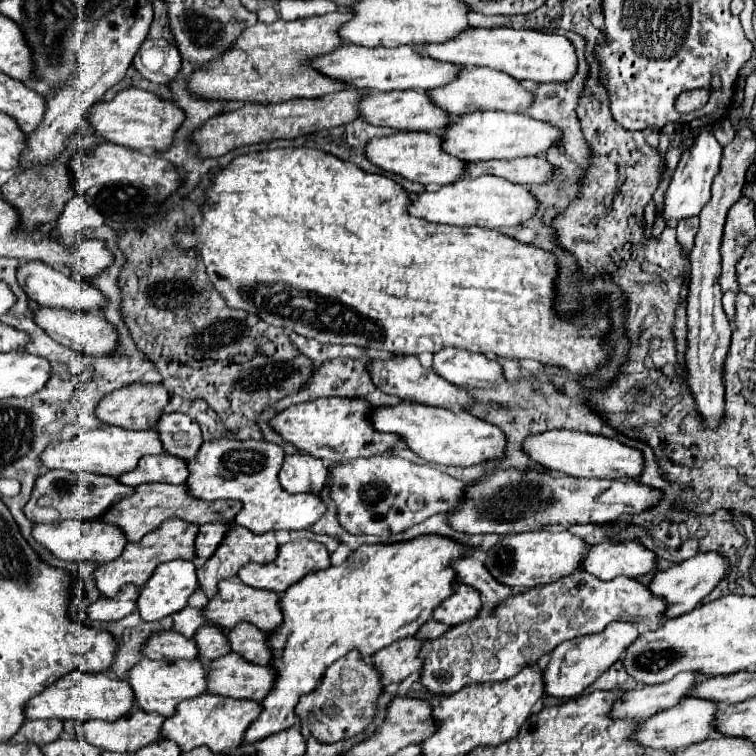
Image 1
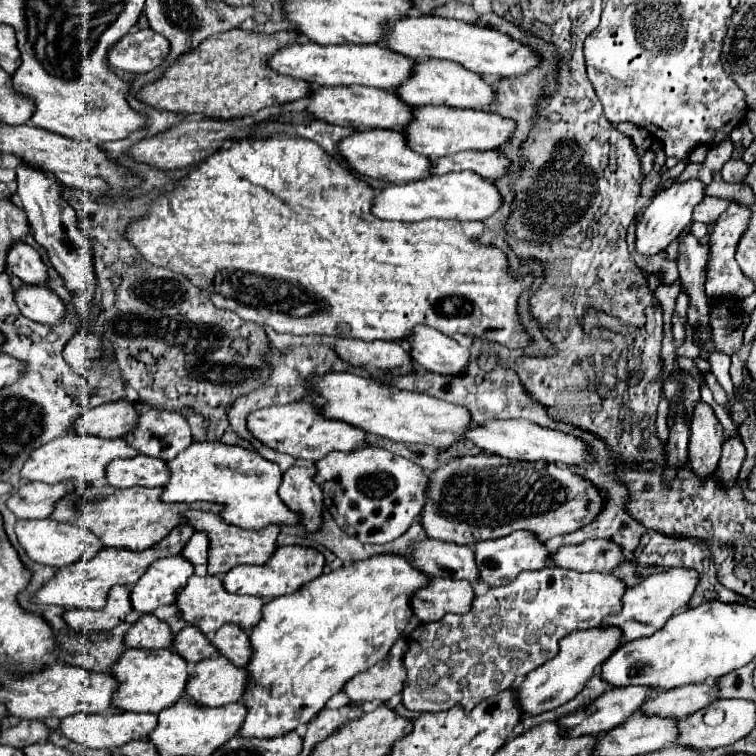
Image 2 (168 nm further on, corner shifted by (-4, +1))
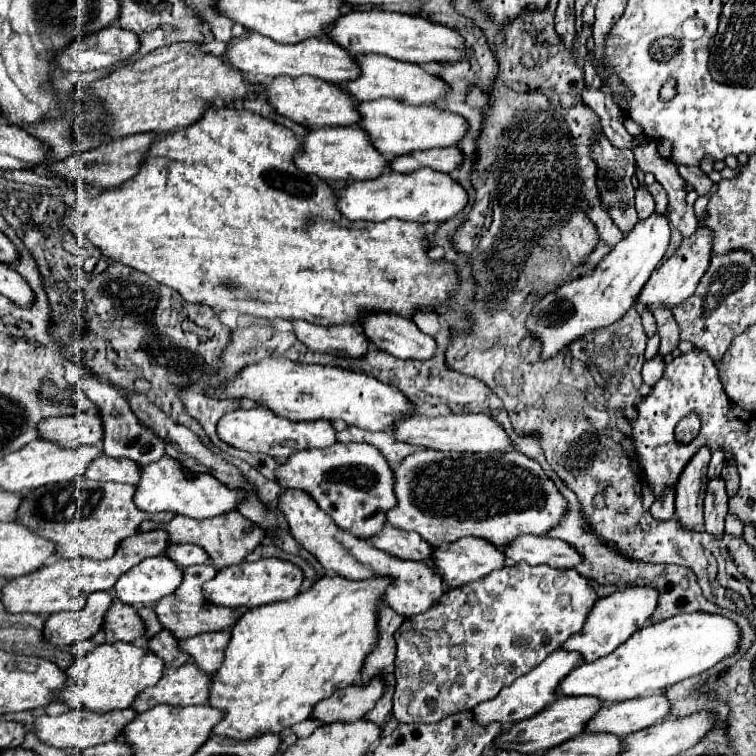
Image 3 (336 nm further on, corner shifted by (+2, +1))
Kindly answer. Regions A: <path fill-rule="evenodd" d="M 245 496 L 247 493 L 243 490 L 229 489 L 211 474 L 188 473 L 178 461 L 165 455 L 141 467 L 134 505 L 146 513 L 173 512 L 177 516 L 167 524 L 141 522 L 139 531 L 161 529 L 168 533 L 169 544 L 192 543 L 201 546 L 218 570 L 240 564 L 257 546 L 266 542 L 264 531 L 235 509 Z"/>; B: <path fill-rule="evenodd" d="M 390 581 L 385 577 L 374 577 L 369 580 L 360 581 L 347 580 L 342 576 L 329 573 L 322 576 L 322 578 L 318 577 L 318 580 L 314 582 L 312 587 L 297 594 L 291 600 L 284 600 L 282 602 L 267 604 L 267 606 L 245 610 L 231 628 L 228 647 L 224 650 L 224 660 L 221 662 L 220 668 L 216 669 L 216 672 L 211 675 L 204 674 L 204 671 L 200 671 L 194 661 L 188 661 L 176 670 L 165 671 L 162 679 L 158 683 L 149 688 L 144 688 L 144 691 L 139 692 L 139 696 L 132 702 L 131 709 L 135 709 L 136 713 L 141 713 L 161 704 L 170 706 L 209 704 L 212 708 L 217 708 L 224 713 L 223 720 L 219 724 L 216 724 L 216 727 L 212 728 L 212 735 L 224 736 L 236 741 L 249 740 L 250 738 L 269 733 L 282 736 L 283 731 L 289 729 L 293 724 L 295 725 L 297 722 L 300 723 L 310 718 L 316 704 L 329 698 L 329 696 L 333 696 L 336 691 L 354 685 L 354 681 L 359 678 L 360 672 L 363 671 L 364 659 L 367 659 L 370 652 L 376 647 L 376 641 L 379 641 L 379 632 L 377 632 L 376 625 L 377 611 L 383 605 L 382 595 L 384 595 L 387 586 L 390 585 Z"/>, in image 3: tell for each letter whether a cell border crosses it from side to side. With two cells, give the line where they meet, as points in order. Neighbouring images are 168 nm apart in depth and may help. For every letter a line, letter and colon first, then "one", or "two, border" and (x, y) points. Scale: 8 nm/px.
A: two, border (234, 509), (223, 514), (201, 519), (189, 515), (177, 515)
B: two, border (211, 675), (208, 684), (207, 703)

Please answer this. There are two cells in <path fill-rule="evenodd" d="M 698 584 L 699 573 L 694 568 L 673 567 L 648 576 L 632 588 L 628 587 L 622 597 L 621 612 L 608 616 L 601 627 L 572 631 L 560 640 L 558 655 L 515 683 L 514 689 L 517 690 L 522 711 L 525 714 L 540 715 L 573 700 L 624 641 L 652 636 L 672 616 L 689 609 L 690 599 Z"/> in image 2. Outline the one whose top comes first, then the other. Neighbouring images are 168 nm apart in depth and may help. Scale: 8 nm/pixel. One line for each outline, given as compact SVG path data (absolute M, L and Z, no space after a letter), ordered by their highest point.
M673 567L652 574L638 585L629 588L622 597L623 608L616 615L608 616L603 627L611 625L622 629L624 641L652 636L661 630L667 620L679 612L689 609L689 603L699 584L699 573L694 568Z
M611 625L586 631L572 631L560 640L558 655L535 668L522 681L515 683L514 689L517 690L522 711L525 714L540 715L573 700L623 643L622 629Z

